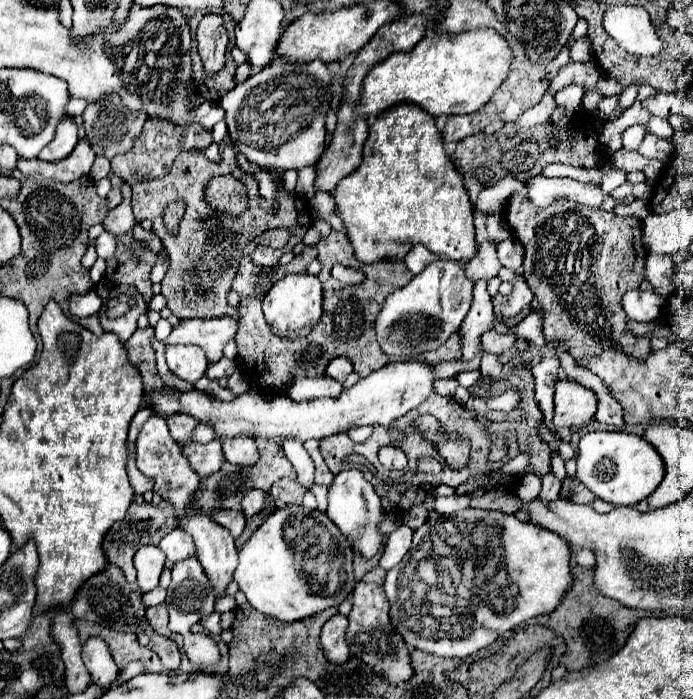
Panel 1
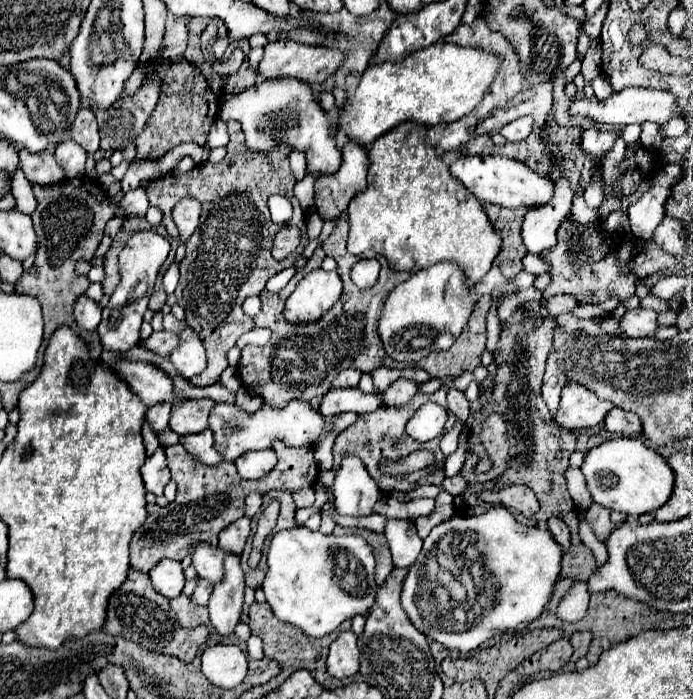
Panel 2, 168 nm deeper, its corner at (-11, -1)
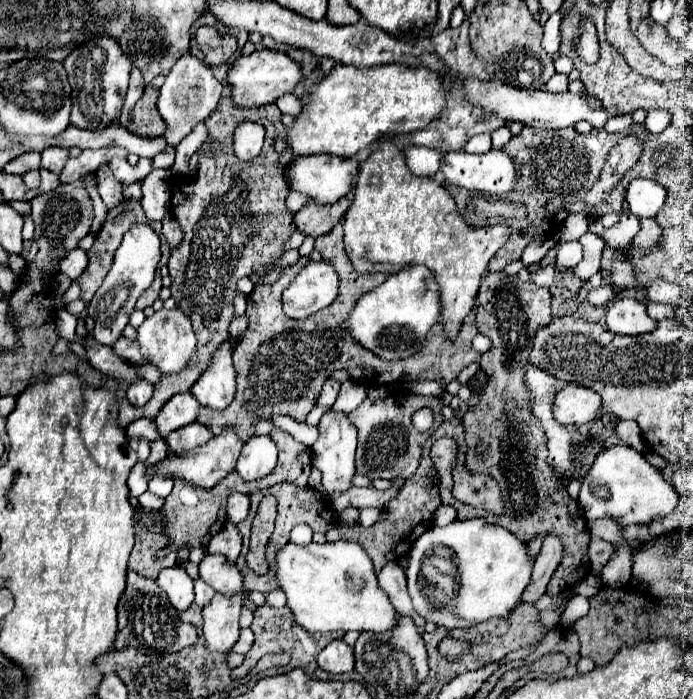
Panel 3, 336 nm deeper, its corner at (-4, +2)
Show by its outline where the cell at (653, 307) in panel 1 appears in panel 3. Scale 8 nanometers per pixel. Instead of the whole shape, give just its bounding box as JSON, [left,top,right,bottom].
[606,300,658,336]

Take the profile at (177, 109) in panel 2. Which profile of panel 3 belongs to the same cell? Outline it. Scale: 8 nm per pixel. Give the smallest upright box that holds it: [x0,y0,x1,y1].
[128,74,164,138]

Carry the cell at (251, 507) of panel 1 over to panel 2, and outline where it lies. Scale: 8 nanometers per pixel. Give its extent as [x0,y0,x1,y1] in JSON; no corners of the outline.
[245,493,263,517]

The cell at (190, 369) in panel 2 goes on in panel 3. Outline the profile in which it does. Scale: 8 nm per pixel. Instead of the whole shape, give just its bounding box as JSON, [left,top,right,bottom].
[136,308,196,374]

